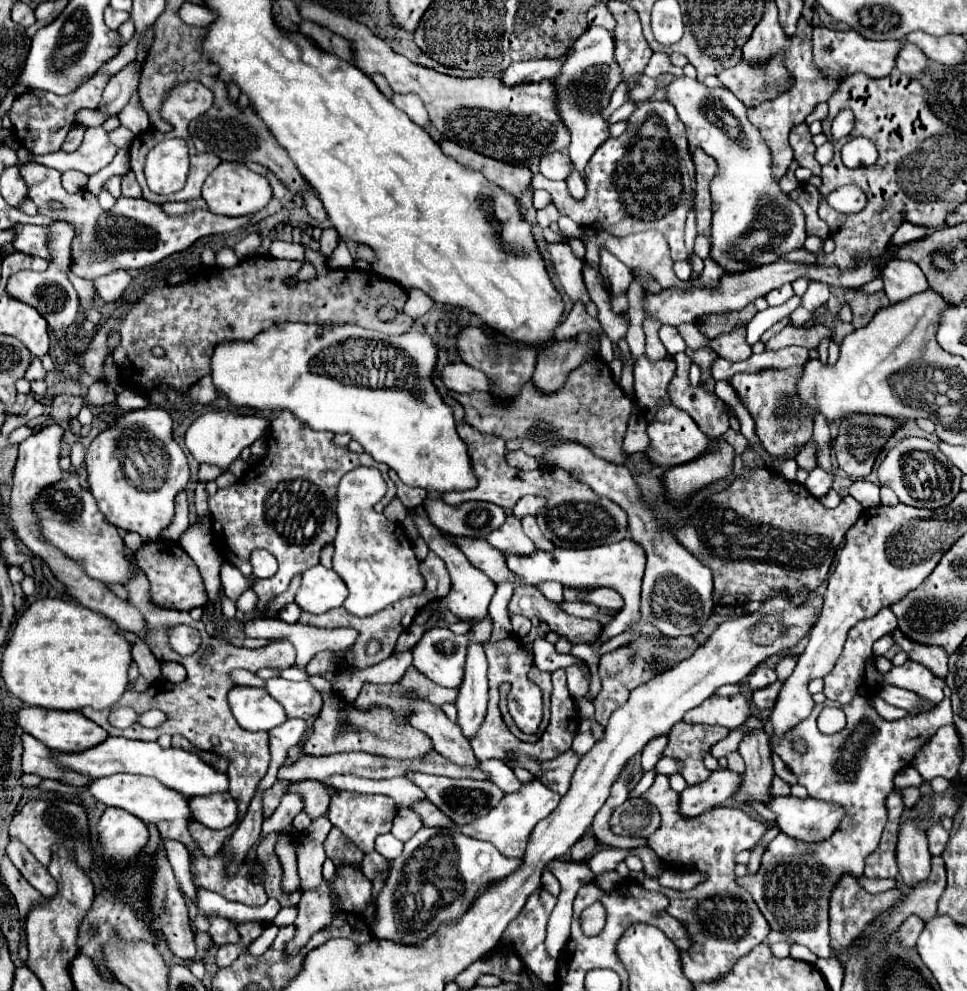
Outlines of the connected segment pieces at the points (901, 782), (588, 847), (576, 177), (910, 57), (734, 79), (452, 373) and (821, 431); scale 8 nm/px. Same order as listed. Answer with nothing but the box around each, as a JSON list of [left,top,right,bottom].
[[894,766,923,788],[570,831,596,861],[566,163,586,197],[896,41,928,77],[718,57,790,107],[442,363,492,393],[812,415,832,473]]

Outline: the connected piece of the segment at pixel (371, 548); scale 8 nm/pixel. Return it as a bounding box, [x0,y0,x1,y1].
[334,467,424,617]

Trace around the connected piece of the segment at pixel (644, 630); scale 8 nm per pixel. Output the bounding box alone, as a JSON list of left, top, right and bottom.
[506,539,662,651]

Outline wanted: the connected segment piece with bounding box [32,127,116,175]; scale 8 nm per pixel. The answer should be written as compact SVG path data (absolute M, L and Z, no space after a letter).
M90 127L86 129L86 137L76 151L64 153L60 149L50 155L34 155L32 161L58 169L60 173L68 169L76 169L86 175L94 175L102 167L106 167L114 159L114 155L116 155L116 147L108 141L106 131L102 127Z

